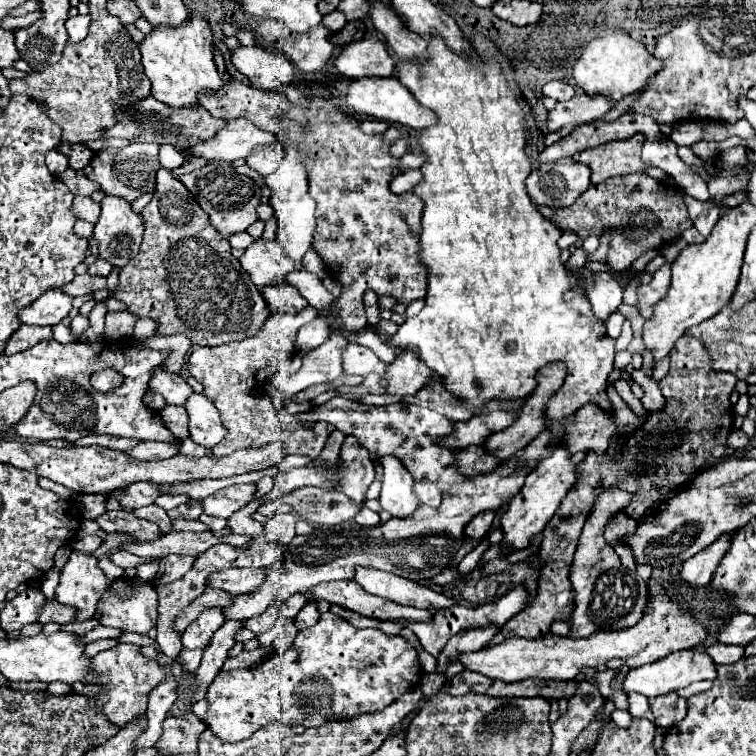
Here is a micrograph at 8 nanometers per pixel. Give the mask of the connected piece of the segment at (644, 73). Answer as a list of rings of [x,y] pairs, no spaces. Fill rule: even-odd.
[[[624,31],[608,33],[604,37],[592,39],[580,59],[574,65],[574,81],[586,95],[604,95],[614,103],[624,95],[640,91],[650,77],[654,77],[662,69],[662,63],[652,57],[642,43],[632,39]]]

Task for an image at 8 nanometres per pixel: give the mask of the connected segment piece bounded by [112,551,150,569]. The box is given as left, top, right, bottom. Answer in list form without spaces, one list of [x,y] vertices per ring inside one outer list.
[[[118,551],[118,553],[112,555],[112,563],[120,565],[120,567],[124,567],[124,569],[126,569],[126,567],[138,567],[138,565],[142,565],[142,563],[146,563],[146,561],[150,561],[150,559],[136,557],[136,555],[126,553],[126,551]]]

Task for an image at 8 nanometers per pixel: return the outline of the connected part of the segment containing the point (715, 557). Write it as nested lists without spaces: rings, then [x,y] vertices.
[[[724,533],[722,537],[718,537],[714,541],[714,545],[706,547],[698,555],[690,557],[682,565],[682,579],[686,583],[690,583],[692,587],[702,587],[702,585],[710,583],[712,573],[716,571],[716,565],[726,555],[726,549],[730,549],[730,539],[732,539],[732,533]]]

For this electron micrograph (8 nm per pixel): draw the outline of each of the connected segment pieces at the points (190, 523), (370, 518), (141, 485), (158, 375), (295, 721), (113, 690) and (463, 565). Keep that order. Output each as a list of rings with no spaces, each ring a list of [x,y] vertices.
[[[174,519],[172,521],[172,529],[174,531],[210,531],[210,527],[198,519]]]
[[[362,507],[362,509],[358,511],[358,515],[354,517],[354,521],[356,521],[358,525],[362,525],[362,527],[376,527],[376,525],[380,523],[380,515],[374,513],[374,511],[370,511],[368,507]]]
[[[138,481],[138,483],[132,483],[132,485],[126,485],[120,491],[114,493],[120,507],[126,509],[126,511],[134,511],[134,509],[140,509],[140,507],[146,507],[146,505],[152,505],[154,499],[158,495],[162,495],[160,491],[160,485],[158,483],[152,483],[152,481]]]
[[[162,367],[154,369],[154,377],[150,381],[150,389],[164,395],[168,405],[186,405],[186,399],[194,393],[192,387],[180,377],[180,375],[172,375],[166,373]]]
[[[324,613],[318,623],[310,629],[302,629],[294,645],[286,651],[270,655],[264,665],[252,669],[220,671],[206,693],[208,713],[204,723],[222,737],[222,741],[244,741],[260,727],[280,721],[282,725],[302,725],[320,727],[328,721],[350,719],[356,715],[376,713],[398,701],[406,691],[414,689],[422,679],[422,667],[418,663],[418,649],[400,635],[386,635],[380,629],[358,629],[346,619]]]
[[[116,645],[112,649],[106,649],[106,651],[100,651],[98,655],[92,657],[90,661],[90,669],[96,673],[86,677],[84,683],[90,683],[90,685],[100,685],[102,691],[98,697],[90,697],[88,699],[92,701],[92,707],[106,715],[106,719],[116,725],[116,727],[124,727],[126,723],[130,723],[132,719],[138,719],[146,713],[146,703],[148,703],[148,693],[160,685],[164,681],[164,669],[158,665],[158,661],[152,661],[152,659],[146,659],[142,653],[140,653],[140,647],[138,645]]]
[[[482,541],[482,543],[472,551],[472,553],[468,553],[468,555],[458,563],[458,567],[456,567],[458,575],[468,575],[468,573],[478,565],[480,555],[482,555],[486,549],[488,549],[488,543],[486,543],[486,541]]]

